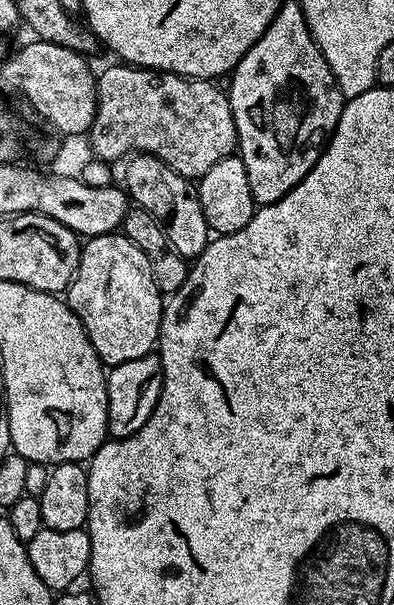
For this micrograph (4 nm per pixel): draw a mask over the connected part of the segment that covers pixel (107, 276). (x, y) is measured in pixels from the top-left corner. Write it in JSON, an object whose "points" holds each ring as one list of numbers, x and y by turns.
{"points":[[111,232,105,236,90,236,83,241,78,270,66,289,66,303,82,322,100,363,105,366,142,358,157,347,166,300,154,282,146,254,142,254,142,250,138,250,138,246,134,246,134,242,122,234]]}

